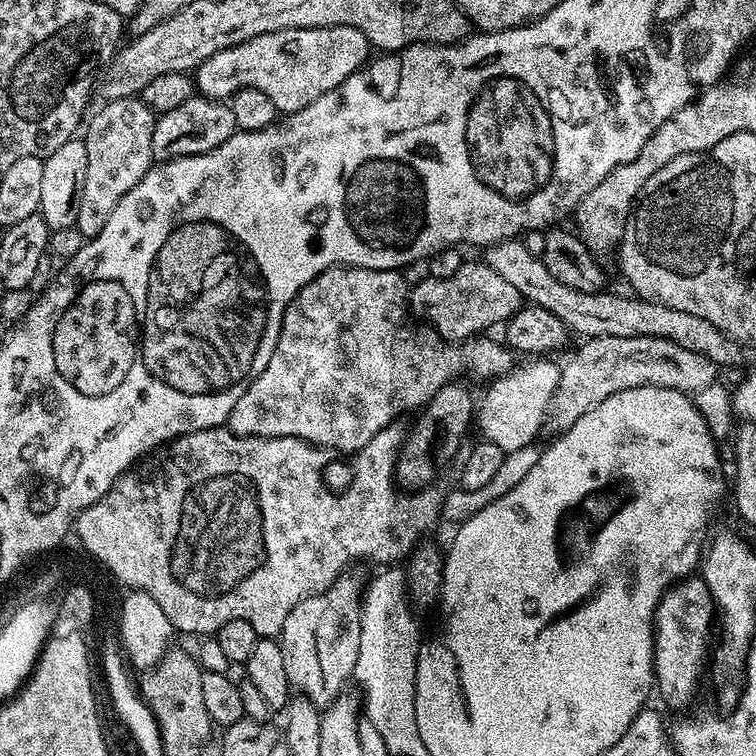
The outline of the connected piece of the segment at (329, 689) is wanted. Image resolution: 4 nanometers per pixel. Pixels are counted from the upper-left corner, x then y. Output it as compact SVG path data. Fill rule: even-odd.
M339 576L331 586L321 592L315 592L313 596L304 597L298 602L298 606L294 606L294 610L290 610L290 614L286 614L286 622L278 637L286 666L286 678L299 695L304 696L320 710L327 708L335 696L341 695L343 688L340 687L353 675L358 662L358 642L362 642L360 606L365 587L365 581L360 581L356 576Z

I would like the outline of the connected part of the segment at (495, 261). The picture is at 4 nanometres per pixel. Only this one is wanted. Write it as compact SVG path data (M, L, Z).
M523 239L502 240L491 245L485 252L488 253L482 256L483 263L502 274L502 278L506 278L506 282L510 282L510 286L518 290L521 298L529 305L537 304L550 310L550 314L558 314L558 318L562 318L562 322L568 325L575 335L577 332L580 338L657 336L670 342L678 342L678 346L694 350L694 354L702 354L717 366L740 364L748 356L749 349L741 341L733 340L725 332L718 330L718 326L694 314L686 314L684 310L674 310L670 306L655 304L652 300L642 300L632 294L615 296L611 290L600 293L583 292L558 282L558 278L554 278L554 274L546 270L543 259L527 250Z

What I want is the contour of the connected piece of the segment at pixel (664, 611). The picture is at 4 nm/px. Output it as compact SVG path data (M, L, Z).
M693 574L679 582L673 583L660 598L660 604L656 607L656 623L654 635L656 648L652 652L654 665L654 684L664 695L664 700L672 708L684 708L696 696L700 688L700 675L705 675L706 665L710 660L710 644L708 648L708 635L712 632L712 616L717 615L718 609L708 592L708 583L699 575Z

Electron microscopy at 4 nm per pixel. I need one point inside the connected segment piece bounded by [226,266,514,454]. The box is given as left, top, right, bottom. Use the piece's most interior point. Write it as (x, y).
(348, 362)

